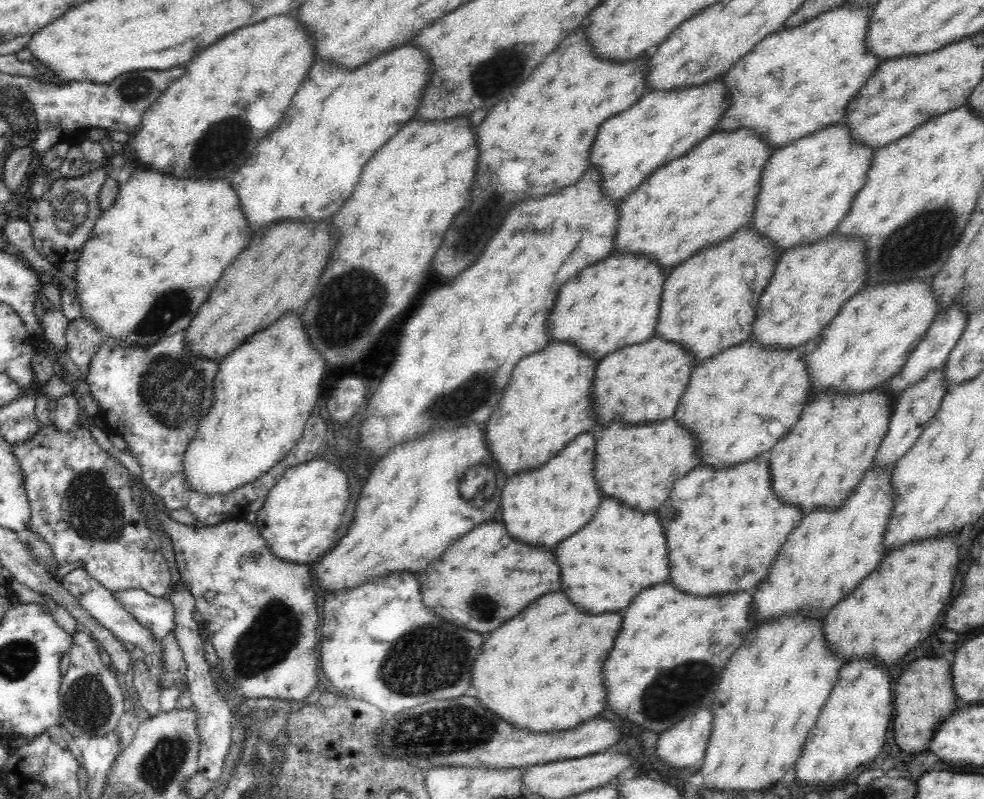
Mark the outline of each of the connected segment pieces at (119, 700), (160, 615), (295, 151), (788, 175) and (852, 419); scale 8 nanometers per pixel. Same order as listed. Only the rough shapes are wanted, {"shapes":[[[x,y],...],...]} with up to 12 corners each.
{"shapes":[[[85,629],[71,641],[60,722],[105,735],[126,713],[117,673]],[[136,588],[112,592],[122,609],[150,630],[157,644],[173,632],[167,597]],[[430,57],[313,63],[230,180],[258,232],[326,220],[416,112]],[[843,123],[776,150],[749,226],[784,252],[835,231],[875,150]],[[887,384],[812,394],[770,452],[804,514],[840,505],[888,432]]]}

